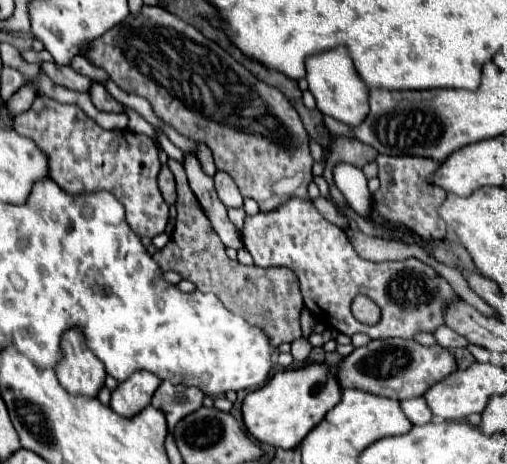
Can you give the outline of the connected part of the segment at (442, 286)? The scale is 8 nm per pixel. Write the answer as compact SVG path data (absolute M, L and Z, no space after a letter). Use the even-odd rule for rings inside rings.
M289 198L281 208L273 210L273 212L267 212L267 214L259 212L255 216L247 216L245 228L243 228L243 244L251 252L257 266L261 266L261 268L285 266L285 268L293 270L299 280L299 288L301 288L305 306L309 308L313 318L347 336L365 332L371 338L379 338L379 340L385 340L385 338L409 338L411 340L415 336L415 332L419 332L419 330L433 332L437 326L441 326L443 324L441 316L443 316L445 304L451 298L455 298L453 288L431 266L423 264L417 258L407 258L401 262L381 262L381 264L359 258L355 248L347 240L345 230L341 230L339 226L325 220L317 212L317 208L313 206L311 200ZM357 294L371 298L381 308L381 320L377 324L369 326L369 324L361 324L359 320L355 320L355 316L351 314L351 302Z

